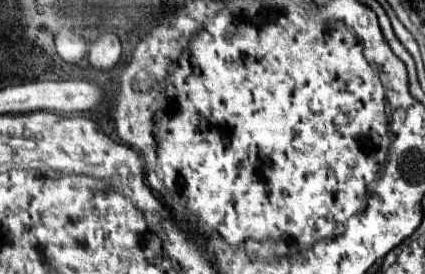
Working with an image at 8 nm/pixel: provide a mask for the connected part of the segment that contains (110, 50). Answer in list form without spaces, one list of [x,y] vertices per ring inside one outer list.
[[[108,32],[108,34],[102,34],[90,46],[88,62],[96,70],[112,70],[116,66],[116,62],[120,60],[120,54],[122,54],[122,46],[120,46],[118,36]]]

